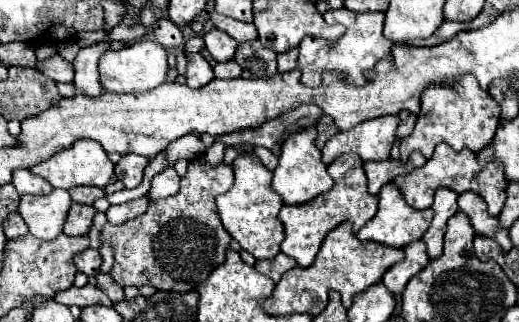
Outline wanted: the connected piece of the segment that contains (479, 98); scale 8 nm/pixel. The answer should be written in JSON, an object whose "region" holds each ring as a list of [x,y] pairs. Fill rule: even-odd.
{"region":[[[473,75],[461,79],[457,87],[429,87],[429,91],[425,91],[425,95],[421,97],[421,115],[417,117],[413,133],[401,141],[399,159],[409,159],[413,151],[419,151],[425,155],[425,159],[429,159],[437,143],[447,143],[457,151],[467,147],[473,153],[479,153],[481,149],[491,145],[499,125],[499,113],[501,109],[495,105],[487,91],[481,91],[477,87],[477,79],[473,79]]]}

